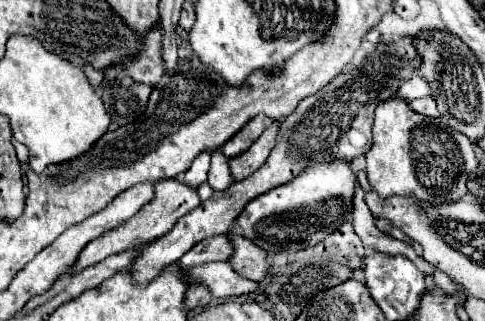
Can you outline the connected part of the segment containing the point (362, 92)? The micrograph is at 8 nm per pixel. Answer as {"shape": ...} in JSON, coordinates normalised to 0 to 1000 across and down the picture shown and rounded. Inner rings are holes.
{"shape":[[[837,106],[821,131],[784,131],[775,156],[746,187],[738,212],[693,237],[660,287],[631,299],[610,330],[610,343],[581,374],[573,449],[544,505],[544,517],[532,523],[520,548],[482,567],[474,586],[441,598],[437,617],[404,642],[396,660],[379,667],[346,729],[318,748],[272,816],[272,866],[289,885],[305,885],[334,847],[338,829],[371,810],[412,748],[449,729],[470,729],[474,698],[487,692],[487,679],[515,623],[602,561],[602,548],[614,548],[627,530],[627,517],[693,492],[730,498],[738,480],[755,480],[767,461],[767,374],[775,330],[800,305],[812,305],[825,262],[833,249],[845,249],[870,199],[870,181],[858,162],[858,125],[862,112]]]}

